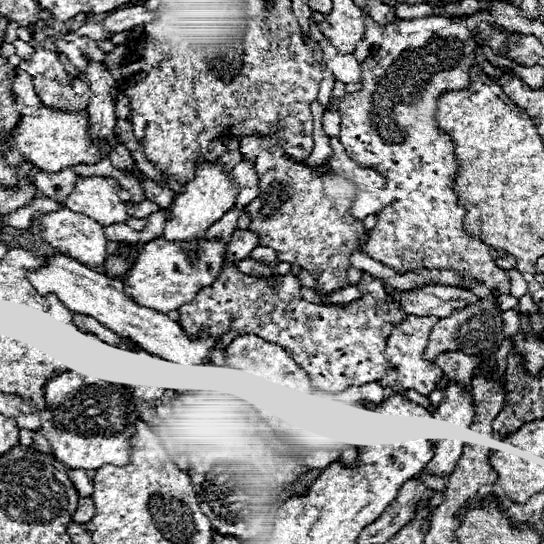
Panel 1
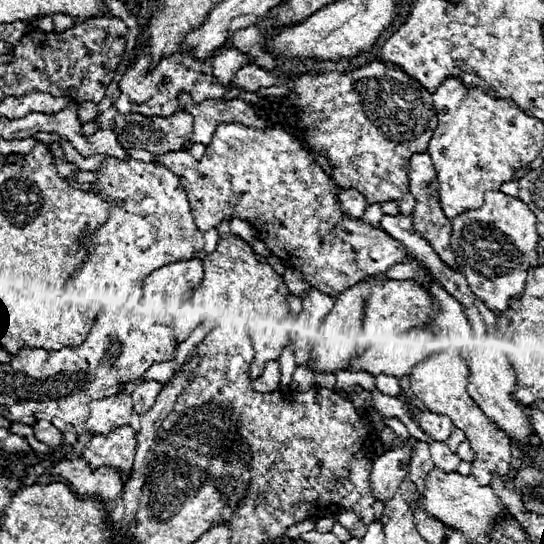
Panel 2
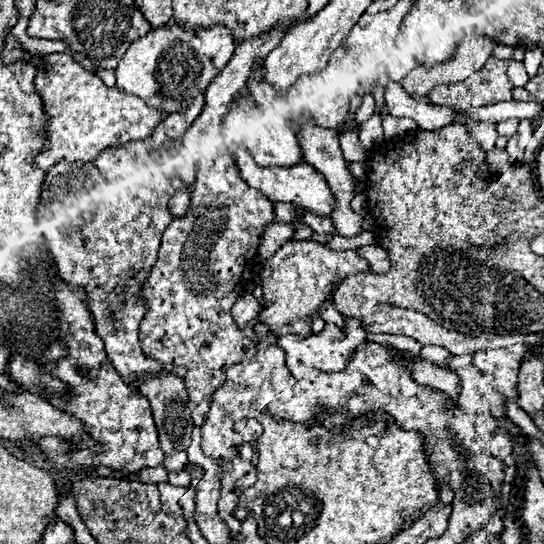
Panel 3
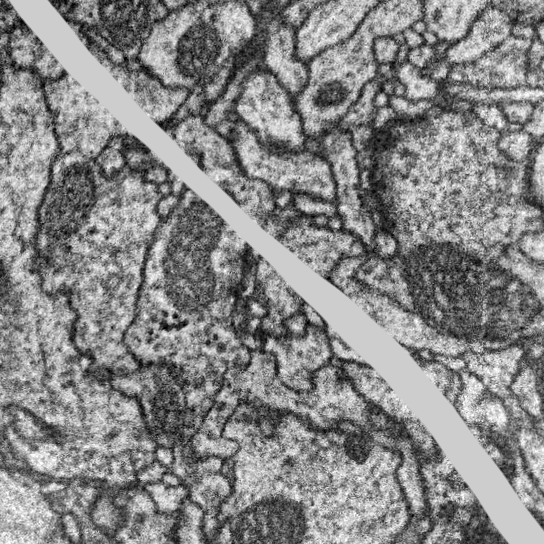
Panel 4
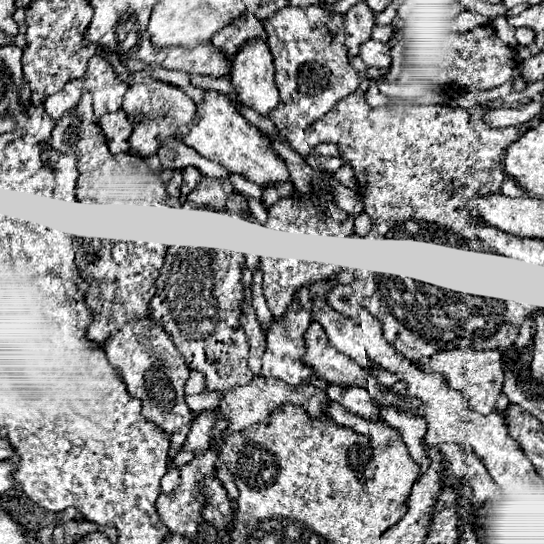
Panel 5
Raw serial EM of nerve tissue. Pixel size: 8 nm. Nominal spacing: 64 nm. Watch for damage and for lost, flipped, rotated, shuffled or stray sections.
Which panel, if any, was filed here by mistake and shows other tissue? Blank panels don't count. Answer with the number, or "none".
none

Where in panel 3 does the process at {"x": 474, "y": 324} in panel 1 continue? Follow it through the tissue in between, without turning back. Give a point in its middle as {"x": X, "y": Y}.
{"x": 167, "y": 395}

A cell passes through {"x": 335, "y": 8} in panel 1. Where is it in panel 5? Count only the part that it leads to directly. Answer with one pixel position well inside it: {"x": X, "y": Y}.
{"x": 480, "y": 375}

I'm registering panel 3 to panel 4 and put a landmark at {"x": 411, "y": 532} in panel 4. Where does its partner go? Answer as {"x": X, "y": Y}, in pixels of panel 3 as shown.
{"x": 439, "y": 508}

